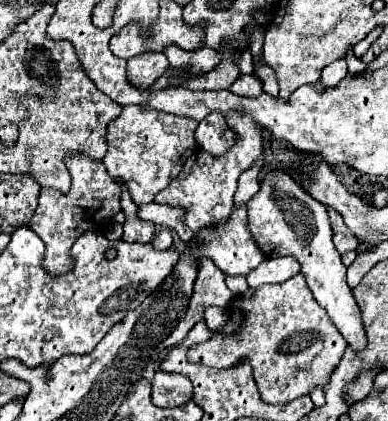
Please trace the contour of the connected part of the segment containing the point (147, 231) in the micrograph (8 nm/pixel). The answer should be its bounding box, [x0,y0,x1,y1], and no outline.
[121,187,155,243]

